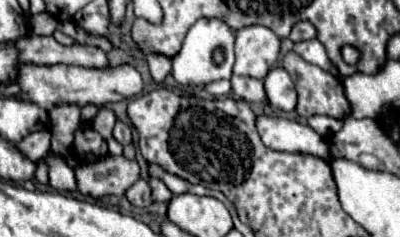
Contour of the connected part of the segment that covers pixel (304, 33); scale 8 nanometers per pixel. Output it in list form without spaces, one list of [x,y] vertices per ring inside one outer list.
[[[297,22],[295,26],[293,26],[293,30],[291,30],[291,34],[289,34],[289,40],[293,40],[293,42],[301,42],[301,40],[311,40],[311,38],[315,38],[317,34],[315,34],[315,26],[311,26],[311,22]]]

